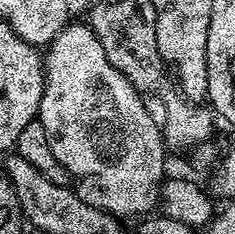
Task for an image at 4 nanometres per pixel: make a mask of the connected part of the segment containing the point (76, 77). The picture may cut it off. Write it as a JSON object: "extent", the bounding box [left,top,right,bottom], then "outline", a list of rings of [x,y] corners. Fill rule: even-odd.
{"extent":[37,23,165,217],"outline":[[[74,23],[68,24],[64,27],[62,33],[48,44],[43,57],[43,68],[43,91],[41,101],[39,102],[37,121],[42,125],[42,129],[45,131],[45,137],[49,140],[49,147],[53,150],[53,155],[57,157],[57,161],[60,161],[61,165],[65,167],[68,176],[73,178],[75,190],[89,205],[100,208],[102,211],[108,211],[110,215],[116,217],[139,214],[139,216],[142,216],[144,213],[147,213],[142,213],[142,211],[149,210],[154,203],[157,203],[157,190],[165,179],[165,174],[163,175],[163,151],[165,152],[165,144],[163,142],[163,132],[160,124],[156,122],[156,120],[155,123],[151,120],[151,115],[147,112],[146,105],[143,104],[144,96],[127,80],[126,75],[124,75],[119,68],[114,67],[109,61],[105,49],[101,46],[100,39],[96,37],[90,26],[85,23],[83,23],[83,25],[74,25]]]}

